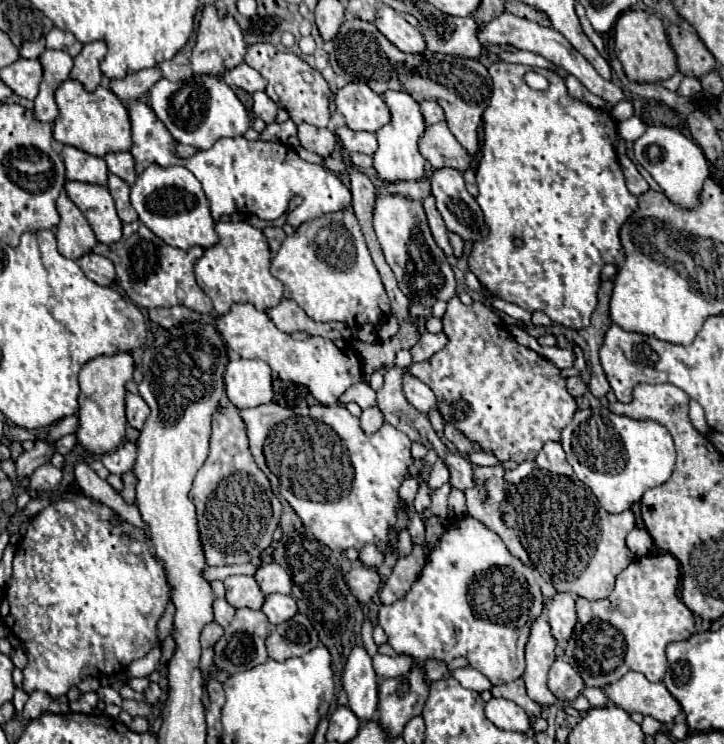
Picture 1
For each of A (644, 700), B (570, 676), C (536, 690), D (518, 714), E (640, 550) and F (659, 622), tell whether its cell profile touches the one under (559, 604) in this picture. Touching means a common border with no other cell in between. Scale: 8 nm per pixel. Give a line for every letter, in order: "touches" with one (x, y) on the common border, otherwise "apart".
A: apart
B: apart
C: touches (550, 631)
D: apart
E: apart
F: touches (575, 622)

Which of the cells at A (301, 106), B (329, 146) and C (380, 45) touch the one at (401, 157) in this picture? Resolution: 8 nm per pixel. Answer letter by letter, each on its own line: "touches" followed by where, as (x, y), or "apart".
A: apart
B: apart
C: touches (403, 91)

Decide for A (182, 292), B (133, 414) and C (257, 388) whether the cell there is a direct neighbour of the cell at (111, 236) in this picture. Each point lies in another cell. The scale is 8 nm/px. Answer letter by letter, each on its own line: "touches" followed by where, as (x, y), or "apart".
A: touches (117, 240)
B: apart
C: apart

